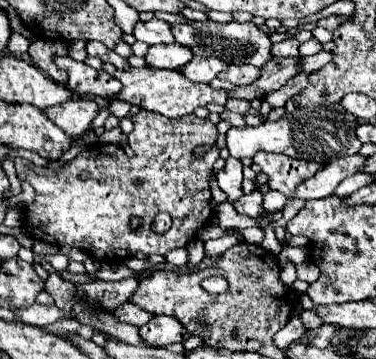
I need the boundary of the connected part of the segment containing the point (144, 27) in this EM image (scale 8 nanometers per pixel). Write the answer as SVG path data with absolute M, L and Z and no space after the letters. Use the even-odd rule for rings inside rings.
M151 19L147 23L139 21L135 23L135 29L133 29L133 37L137 41L143 41L147 45L159 45L159 43L175 43L175 37L171 33L171 27L161 21L161 19Z

